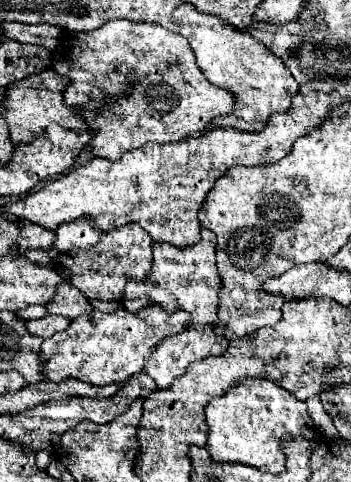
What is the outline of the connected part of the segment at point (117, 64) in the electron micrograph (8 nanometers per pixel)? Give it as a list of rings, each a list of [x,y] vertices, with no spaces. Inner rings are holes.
[[[111,20],[111,22],[107,22],[107,24],[103,24],[101,28],[97,28],[97,30],[91,30],[91,32],[81,32],[81,34],[75,34],[75,36],[71,36],[69,38],[69,42],[67,44],[63,44],[55,54],[53,54],[53,70],[57,72],[57,74],[63,74],[63,76],[67,76],[71,82],[69,82],[69,86],[67,86],[67,90],[65,90],[65,104],[67,106],[83,106],[83,104],[87,104],[89,100],[105,100],[107,104],[103,106],[103,108],[99,108],[97,110],[97,114],[85,114],[87,116],[87,122],[91,124],[91,126],[95,126],[97,128],[97,132],[93,134],[93,138],[91,138],[91,148],[93,148],[93,154],[95,156],[99,156],[99,158],[109,158],[109,160],[119,160],[125,152],[129,152],[129,150],[133,150],[133,148],[139,148],[139,146],[143,146],[143,144],[147,144],[147,142],[157,142],[157,144],[167,144],[167,142],[179,142],[181,138],[187,138],[189,134],[193,134],[193,132],[201,132],[201,130],[205,130],[207,128],[207,124],[215,118],[215,116],[225,116],[225,114],[231,114],[233,112],[233,104],[235,104],[235,96],[229,92],[229,90],[223,90],[223,88],[217,88],[217,86],[213,86],[213,84],[209,84],[207,80],[205,80],[205,76],[203,76],[203,72],[199,70],[199,66],[195,64],[195,56],[193,56],[193,52],[189,50],[189,48],[183,48],[183,36],[179,36],[179,34],[175,34],[175,32],[171,32],[171,30],[165,30],[163,26],[159,26],[159,24],[153,24],[153,22],[131,22],[131,20]],[[117,94],[125,94],[125,98],[123,100],[111,100],[111,98],[115,98]]]

